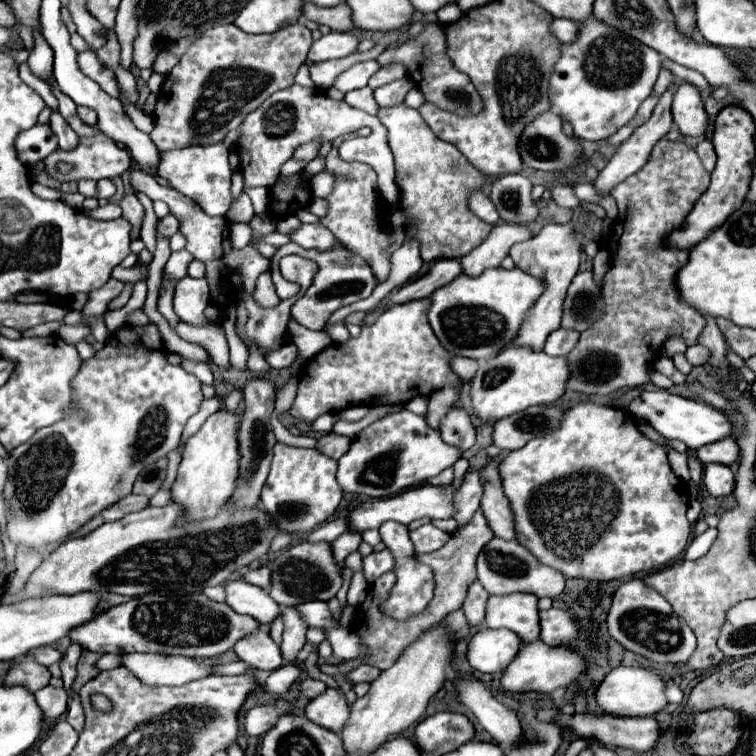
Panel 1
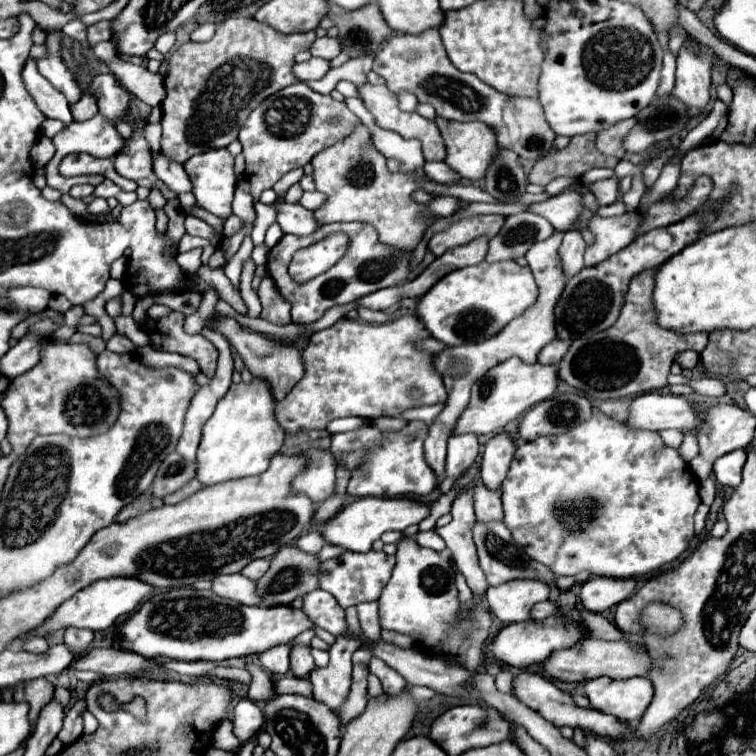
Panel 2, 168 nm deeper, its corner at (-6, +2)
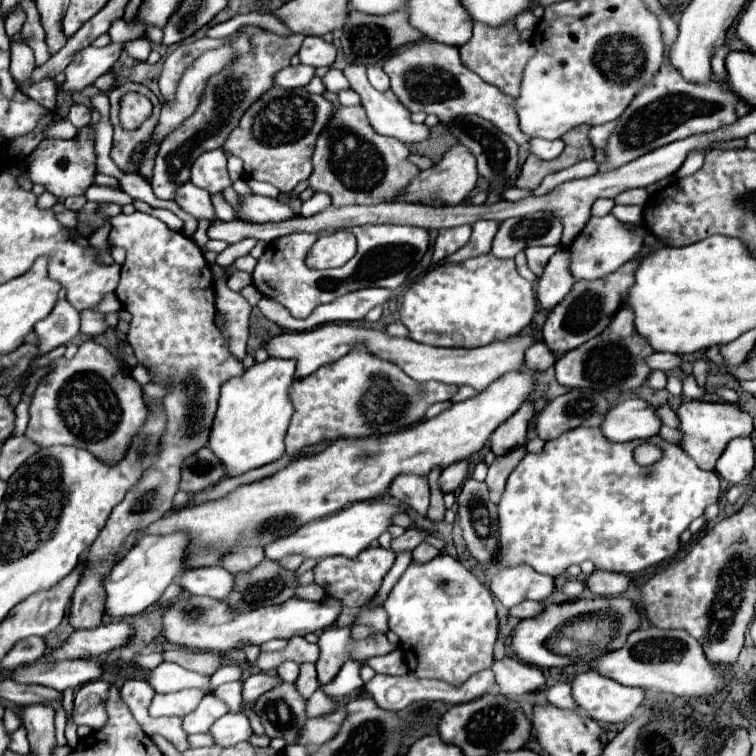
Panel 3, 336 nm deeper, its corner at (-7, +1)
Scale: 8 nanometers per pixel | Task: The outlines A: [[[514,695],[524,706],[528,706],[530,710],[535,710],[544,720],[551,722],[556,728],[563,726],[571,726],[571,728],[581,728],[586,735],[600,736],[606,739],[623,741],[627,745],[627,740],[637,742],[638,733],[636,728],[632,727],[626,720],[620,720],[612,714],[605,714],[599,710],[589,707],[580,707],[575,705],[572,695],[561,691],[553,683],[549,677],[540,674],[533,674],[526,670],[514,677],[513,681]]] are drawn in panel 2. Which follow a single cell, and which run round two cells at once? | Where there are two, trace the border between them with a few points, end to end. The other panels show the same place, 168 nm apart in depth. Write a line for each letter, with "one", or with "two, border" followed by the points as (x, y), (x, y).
A: one

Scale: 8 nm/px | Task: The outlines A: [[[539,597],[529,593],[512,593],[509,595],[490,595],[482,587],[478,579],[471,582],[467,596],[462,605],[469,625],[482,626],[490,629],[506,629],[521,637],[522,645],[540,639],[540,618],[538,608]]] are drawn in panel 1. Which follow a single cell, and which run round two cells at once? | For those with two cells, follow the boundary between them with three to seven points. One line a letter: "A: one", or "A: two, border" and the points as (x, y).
A: two, border (489, 594), (484, 607), (483, 626)

